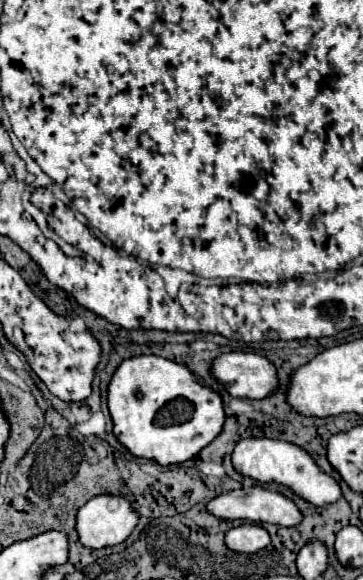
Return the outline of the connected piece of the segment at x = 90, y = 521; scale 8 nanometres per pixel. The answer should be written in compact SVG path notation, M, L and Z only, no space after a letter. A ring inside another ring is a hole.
M95 496L77 514L77 532L83 546L107 548L129 538L139 524L139 514L123 496Z

